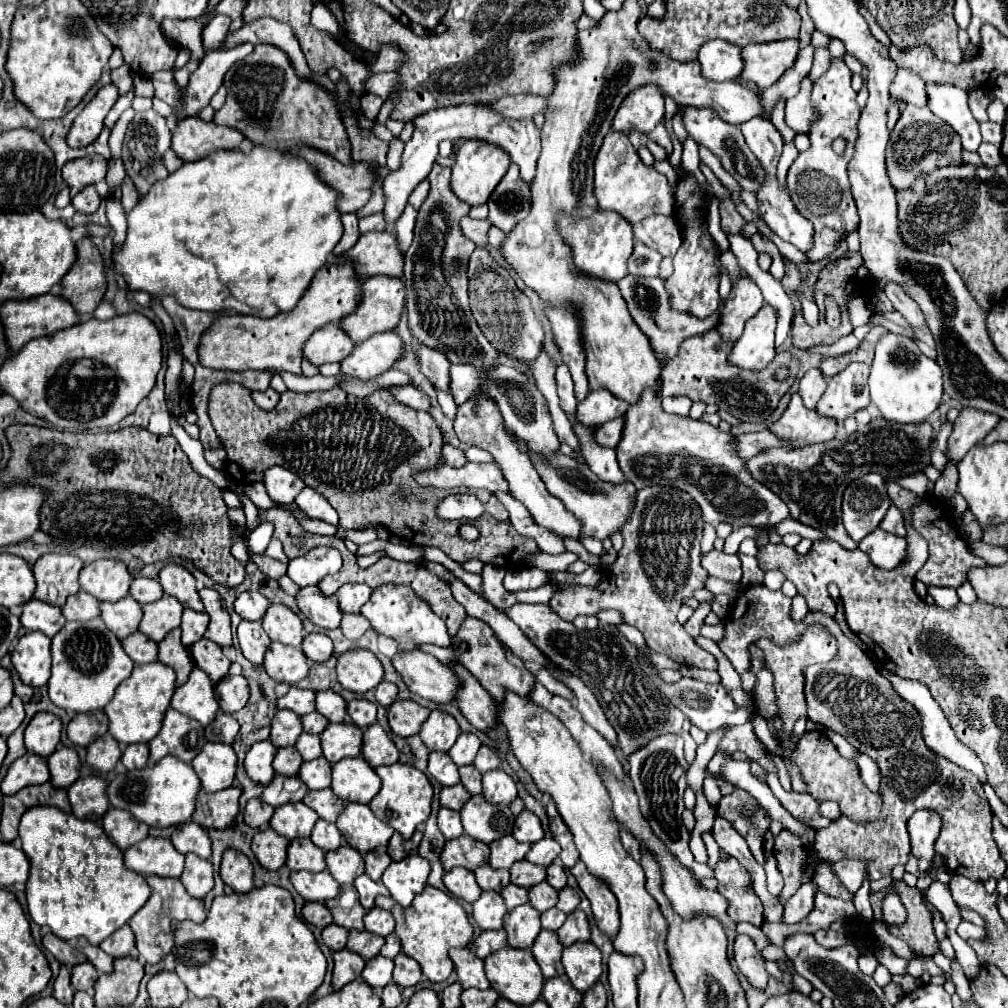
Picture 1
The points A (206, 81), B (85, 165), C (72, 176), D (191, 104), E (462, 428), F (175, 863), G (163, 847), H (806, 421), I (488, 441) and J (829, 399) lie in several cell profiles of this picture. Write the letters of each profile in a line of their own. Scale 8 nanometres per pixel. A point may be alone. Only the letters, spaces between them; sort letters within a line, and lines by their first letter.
A D
B C
E I
F G
H
J

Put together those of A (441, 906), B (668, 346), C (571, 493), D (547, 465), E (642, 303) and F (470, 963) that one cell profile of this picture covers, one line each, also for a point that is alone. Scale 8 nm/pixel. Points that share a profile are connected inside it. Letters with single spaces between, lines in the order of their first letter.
A
B E
C D
F

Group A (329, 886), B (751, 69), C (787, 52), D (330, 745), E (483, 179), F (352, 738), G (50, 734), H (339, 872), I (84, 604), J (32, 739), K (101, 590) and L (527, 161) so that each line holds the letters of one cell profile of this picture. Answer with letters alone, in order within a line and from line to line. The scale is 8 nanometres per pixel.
A
B C
D F
E
G J
H
I
K
L

